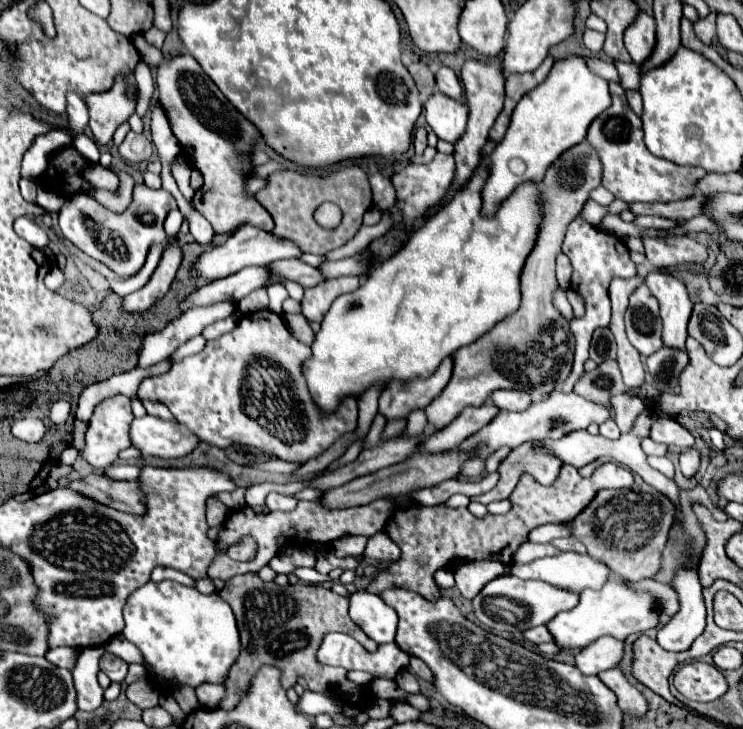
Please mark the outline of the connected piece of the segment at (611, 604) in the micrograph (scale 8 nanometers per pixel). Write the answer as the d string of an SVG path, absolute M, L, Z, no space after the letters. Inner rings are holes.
M612 577L606 581L606 585L600 591L584 589L580 593L578 605L570 611L560 613L546 627L548 627L554 643L558 645L558 649L568 651L568 649L584 649L604 635L624 641L632 633L644 633L644 631L656 627L656 623L658 623L658 617L656 617L652 599L646 597L644 593L636 593L634 589L628 589L624 579Z

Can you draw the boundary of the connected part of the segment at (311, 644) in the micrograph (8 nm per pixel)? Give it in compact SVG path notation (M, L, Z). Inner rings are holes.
M244 573L232 577L222 591L218 591L224 601L232 607L238 631L240 631L240 655L230 667L230 673L224 681L226 695L222 697L218 709L232 709L240 699L240 693L248 687L248 681L260 665L276 665L282 669L282 687L290 689L298 683L298 677L306 679L310 691L340 691L348 689L346 669L322 667L316 661L316 649L320 647L320 637L330 631L342 631L352 637L358 637L368 651L376 651L378 645L366 637L366 633L350 621L348 617L348 599L332 593L322 585L296 583L280 587L276 583L266 583L258 573Z

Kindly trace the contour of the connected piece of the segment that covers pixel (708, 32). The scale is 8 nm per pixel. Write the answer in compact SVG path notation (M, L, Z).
M712 11L708 17L698 21L696 29L704 29L705 42L712 45L712 41L716 39L716 13Z

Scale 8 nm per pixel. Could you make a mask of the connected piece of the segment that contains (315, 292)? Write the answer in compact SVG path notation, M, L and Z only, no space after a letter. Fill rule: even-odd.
M338 277L322 281L320 285L306 289L304 301L302 301L302 313L308 321L322 321L324 313L330 309L332 301L340 297L342 293L348 293L352 289L358 289L360 279L358 277Z

